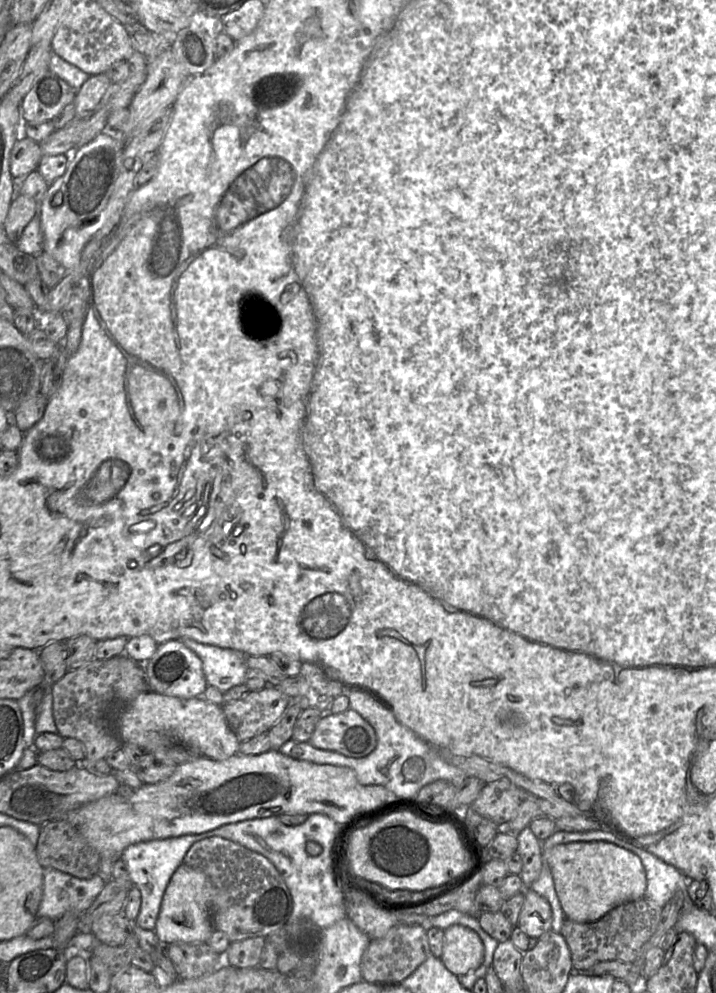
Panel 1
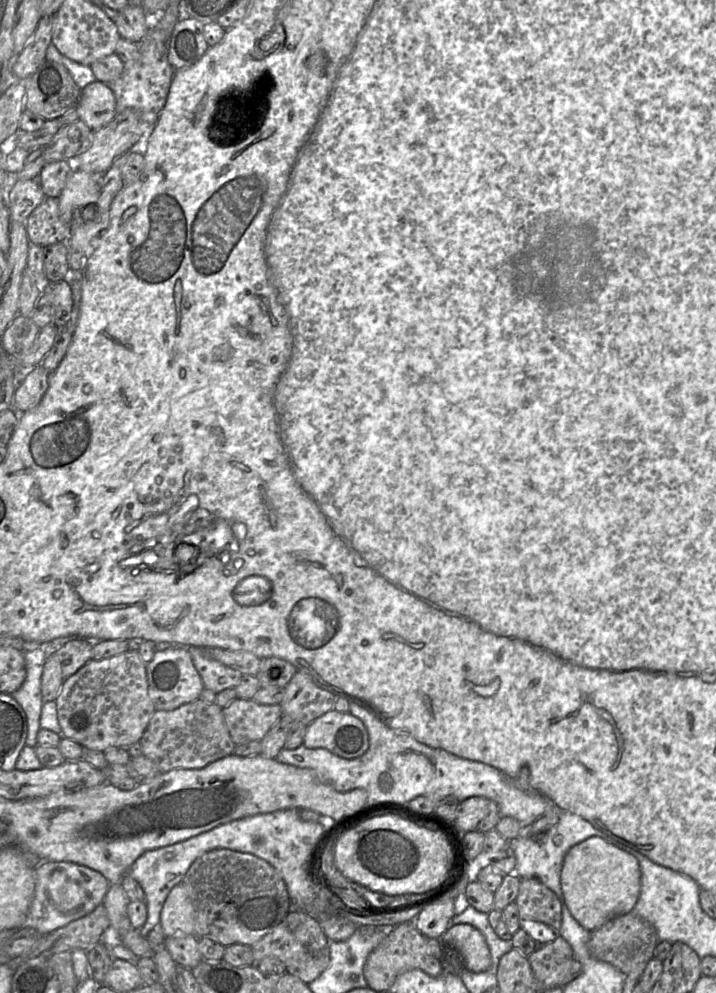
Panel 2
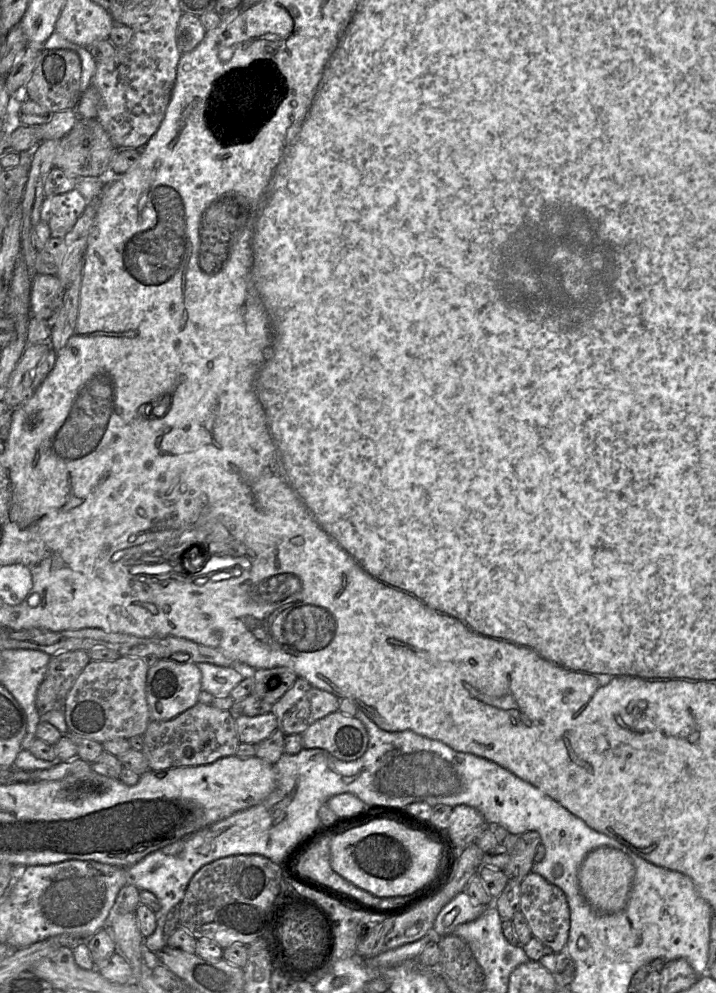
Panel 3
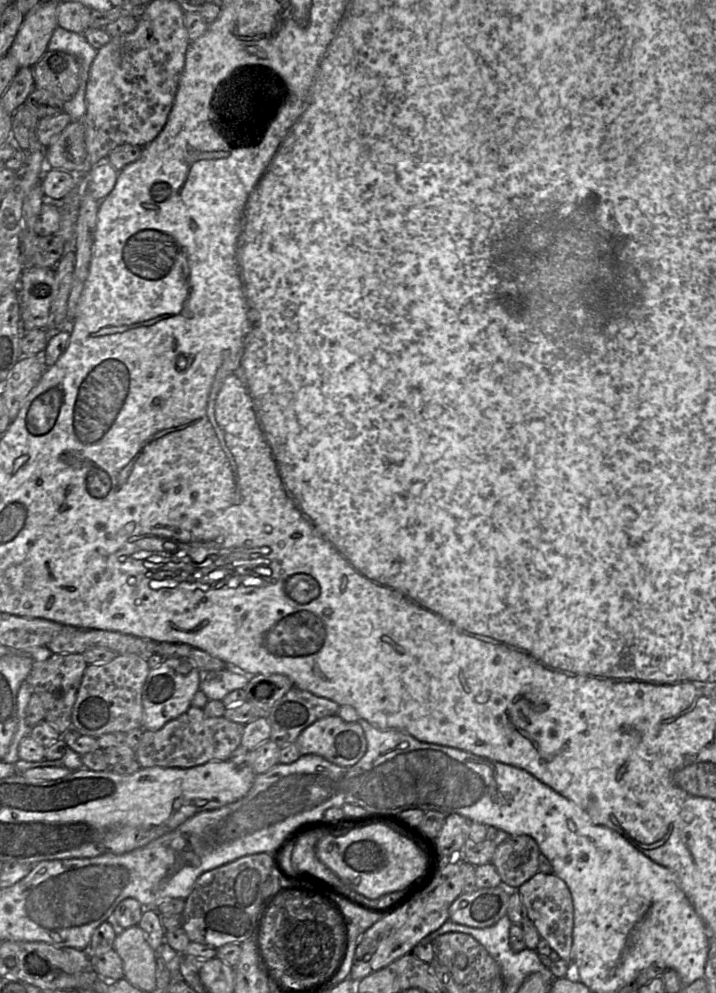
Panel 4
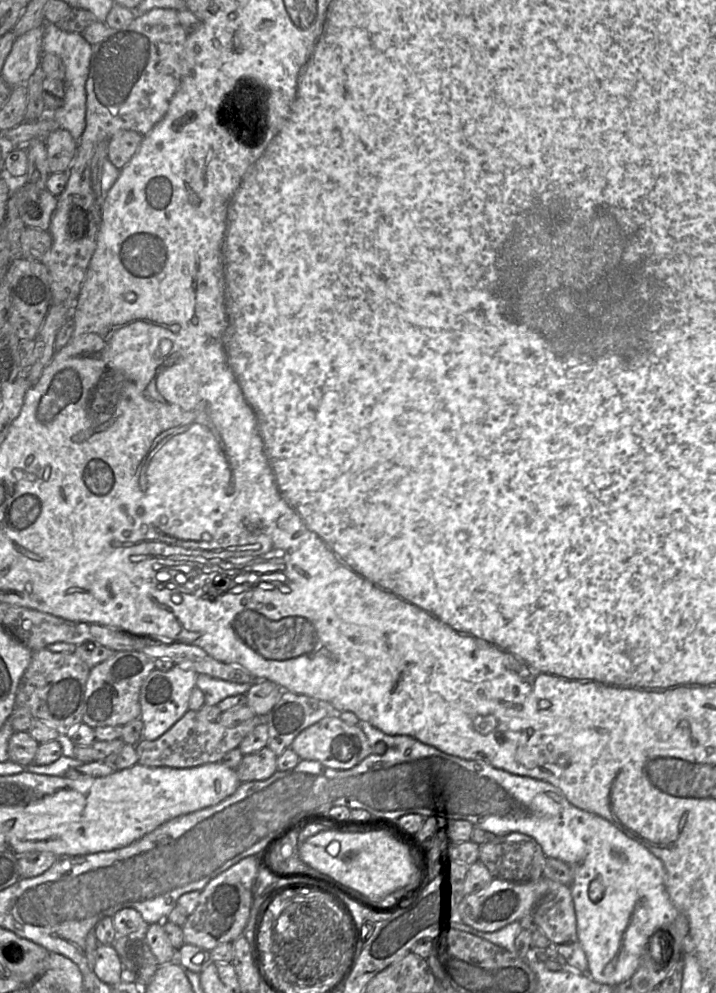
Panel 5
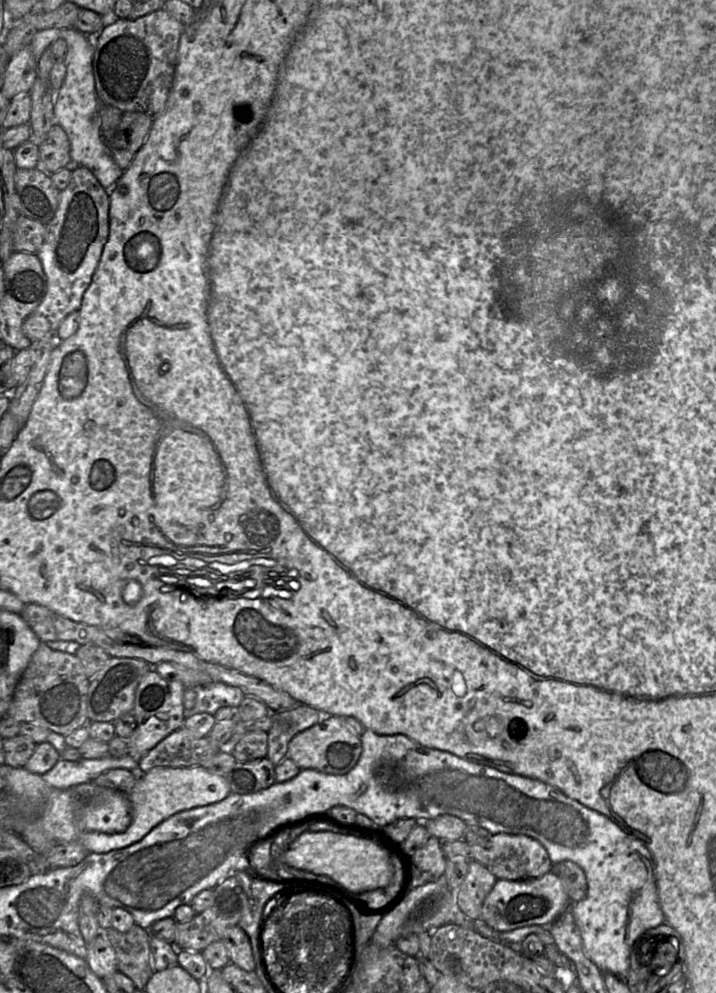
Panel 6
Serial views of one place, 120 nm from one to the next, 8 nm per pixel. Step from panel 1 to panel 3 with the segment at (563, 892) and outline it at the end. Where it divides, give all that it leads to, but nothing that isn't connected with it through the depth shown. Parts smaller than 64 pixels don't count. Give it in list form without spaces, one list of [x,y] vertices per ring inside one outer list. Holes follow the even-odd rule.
[[[608,846],[598,847],[584,858],[578,871],[578,884],[586,902],[597,912],[613,914],[623,910],[629,900],[635,868],[625,853]]]

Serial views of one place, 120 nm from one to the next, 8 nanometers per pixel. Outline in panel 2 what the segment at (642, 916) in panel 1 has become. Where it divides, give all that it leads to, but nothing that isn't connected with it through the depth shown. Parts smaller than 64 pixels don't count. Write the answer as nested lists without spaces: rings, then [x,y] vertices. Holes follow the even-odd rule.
[[[634,912],[615,917],[590,934],[588,949],[590,954],[607,962],[621,971],[625,976],[641,977],[654,952],[659,939],[654,926]]]

